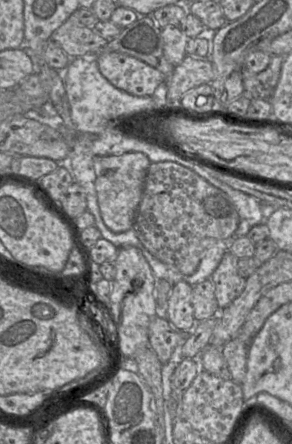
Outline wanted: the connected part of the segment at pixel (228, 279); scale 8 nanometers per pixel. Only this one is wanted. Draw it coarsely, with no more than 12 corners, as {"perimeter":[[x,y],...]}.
{"perimeter":[[228,250],[210,277],[220,310],[245,288]]}

